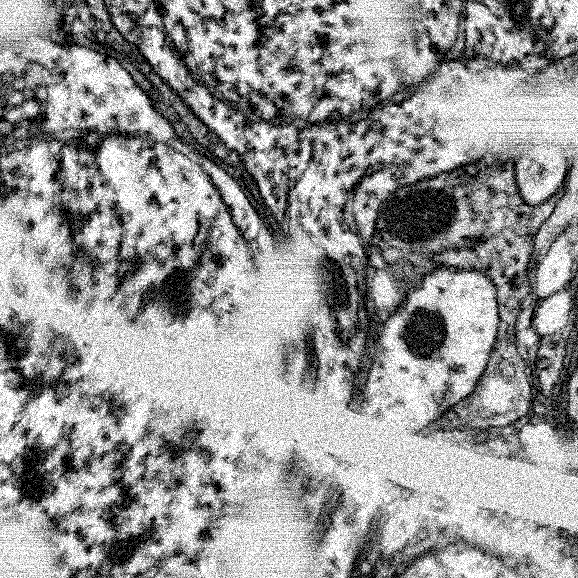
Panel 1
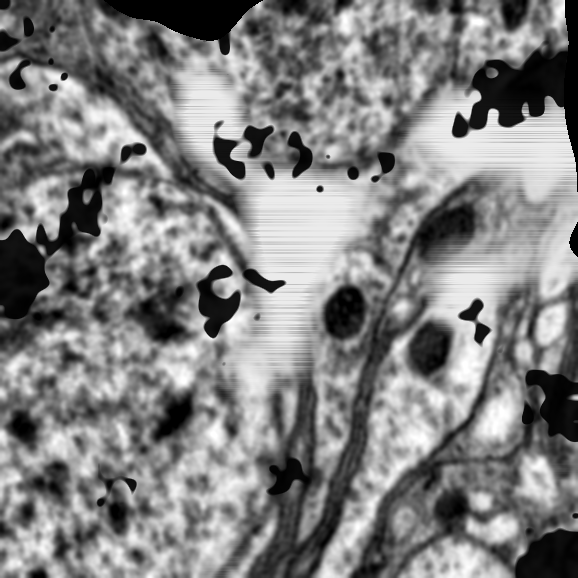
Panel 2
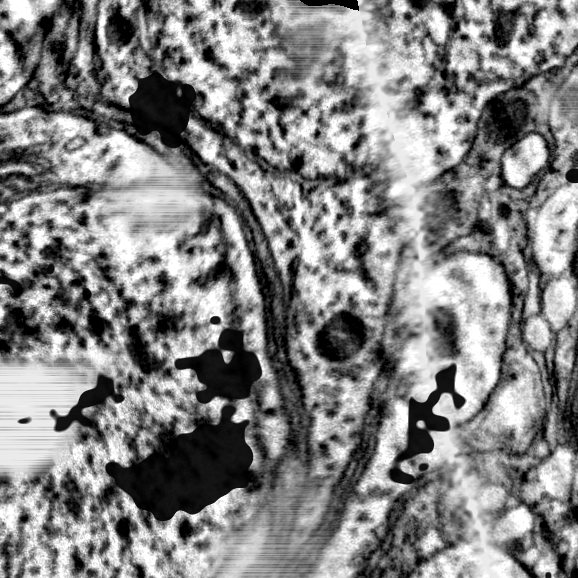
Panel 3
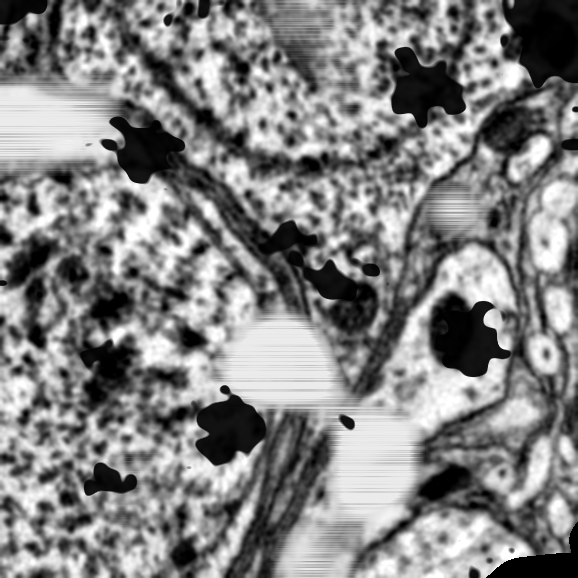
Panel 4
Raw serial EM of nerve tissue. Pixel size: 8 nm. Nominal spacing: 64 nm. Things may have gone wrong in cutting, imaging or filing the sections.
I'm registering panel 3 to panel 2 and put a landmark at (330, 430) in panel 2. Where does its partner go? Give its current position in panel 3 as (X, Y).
(332, 442)

